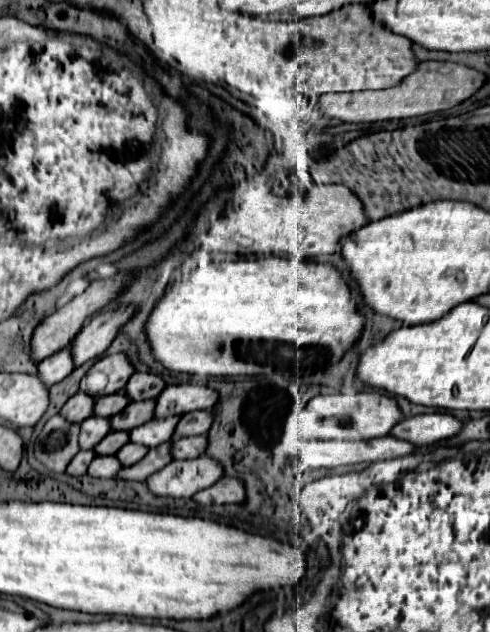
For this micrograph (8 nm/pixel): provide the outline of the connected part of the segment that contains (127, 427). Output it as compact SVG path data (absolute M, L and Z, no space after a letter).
M139 401L139 403L129 403L121 413L109 419L111 431L131 431L147 421L153 419L153 407L155 401Z

